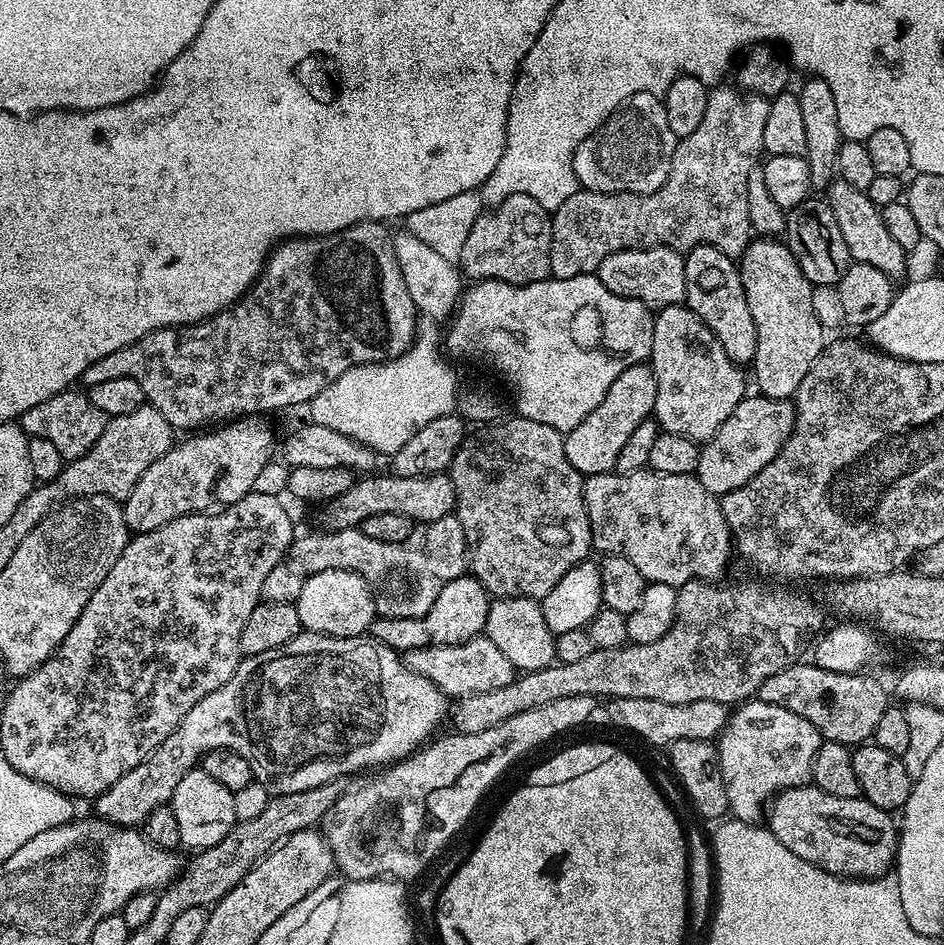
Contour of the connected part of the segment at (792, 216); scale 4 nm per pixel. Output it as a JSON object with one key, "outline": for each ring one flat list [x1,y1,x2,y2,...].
{"outline":[[809,198,798,206,787,209,784,222,786,243,794,254,802,274,812,285,839,284,842,274,853,263,850,250,842,239,842,230,838,230,838,222,834,222,832,208,823,199]]}

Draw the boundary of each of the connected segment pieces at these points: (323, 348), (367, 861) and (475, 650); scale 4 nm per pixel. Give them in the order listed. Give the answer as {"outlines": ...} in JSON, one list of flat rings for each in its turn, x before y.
{"outlines":[[[367,220,350,226,345,232,332,232,328,236,289,238,283,241,269,256,267,264,260,271,260,277,249,288,248,293,236,303,231,304,229,308,223,308,209,320,199,320,196,324,186,324,177,329,159,328,130,346,122,346,122,350,114,350,114,354,106,354,106,358,94,362,94,366,86,366,82,377,83,383,86,382,85,385,88,388,93,388,98,386,98,382,106,382,110,378,134,378,134,382,142,386,145,401,166,418,173,430,180,430,180,428,200,430,211,425,208,424,211,420,226,422,234,417,243,417,240,415,246,412,272,412,275,408,292,408,295,404,307,405,330,382,346,374,346,370,356,368,359,364,382,364,386,360,397,360,412,347,418,335,418,329,416,329,418,311,414,302,411,301,406,281,402,278,402,271,399,270,390,232,384,228,387,227,383,223]],[[590,696,558,698,554,702,546,702,546,706,522,710,522,714,514,714,514,718,506,718,506,722,490,726,490,730,482,730,478,734,459,732,444,736,441,740,433,739,413,754,377,771,373,780,368,780,349,792,348,789,341,791,338,802,330,806,322,821,324,841,330,846,336,868,344,871,341,873,347,879,359,882,376,882,392,875,425,875,427,868,424,867,428,863,431,865,441,855,439,852,447,846,448,839,471,818,472,811,479,806,480,799,488,792,488,787,519,756,534,751,539,744,544,744,571,728,582,727,591,718,596,704,597,701]],[[483,634,461,644,415,648,403,653,402,659,410,670,434,682,434,686,438,686,438,690,442,690,449,698,486,694,486,690,499,690,501,686,510,686,510,682,518,675,518,670,510,662,510,658,506,658,506,654,502,654,502,650,498,650,498,646,494,646,494,642,490,642]]]}

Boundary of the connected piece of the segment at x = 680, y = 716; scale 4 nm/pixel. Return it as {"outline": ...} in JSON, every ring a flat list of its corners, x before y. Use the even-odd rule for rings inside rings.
{"outline":[[618,698,609,699,608,720,641,736,648,744,661,744,667,746,682,738,694,738,695,740,715,741,724,731,724,725,728,723,729,709,718,702,686,702,685,704,671,704,670,702,654,702,654,698]]}

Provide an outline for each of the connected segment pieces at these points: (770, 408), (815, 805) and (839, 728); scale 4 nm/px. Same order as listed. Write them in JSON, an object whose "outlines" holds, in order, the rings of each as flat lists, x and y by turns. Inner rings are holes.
{"outlines":[[[759,394,745,395,744,400,734,406,734,414,718,426,710,439,703,441,694,473,696,479,716,498,746,486,746,482,750,482,762,466,770,466,770,462,774,462,795,425,796,406,792,400,772,400]],[[815,786,788,788,771,801,766,826,786,850,841,878,874,880,885,875,896,858,898,824,893,813,874,806,863,796,834,798,834,794]],[[815,662,804,663,794,663,786,670,778,670,778,674,766,678,766,682,762,682,760,687,758,699,770,702,770,706,782,706,782,710,790,710,790,714,798,714,798,718,806,718,806,722,813,724,824,740,833,740,849,746,859,746,871,741,882,714,886,714,890,706,887,690,874,677,864,676,868,674,863,671,835,672,819,668]]]}

